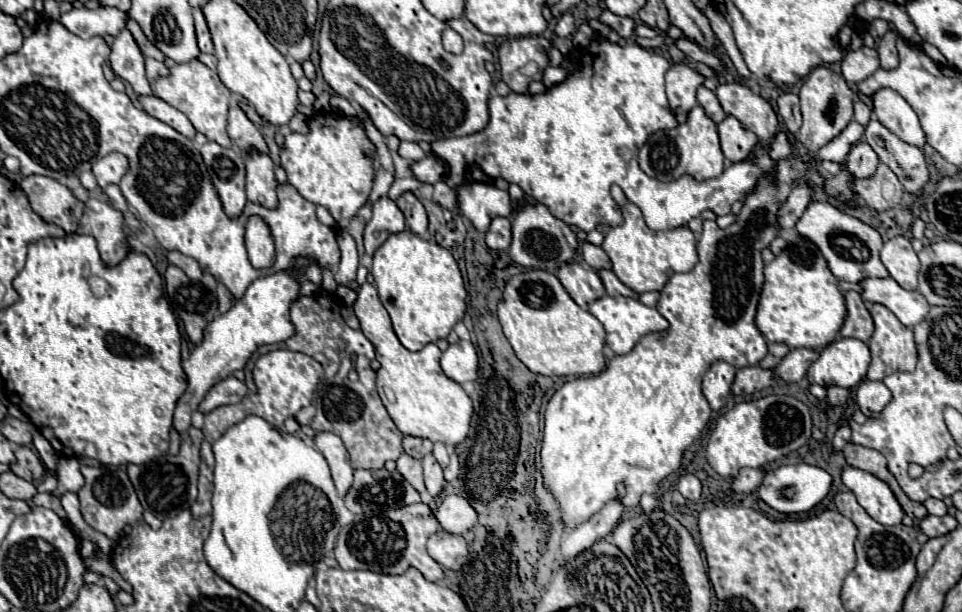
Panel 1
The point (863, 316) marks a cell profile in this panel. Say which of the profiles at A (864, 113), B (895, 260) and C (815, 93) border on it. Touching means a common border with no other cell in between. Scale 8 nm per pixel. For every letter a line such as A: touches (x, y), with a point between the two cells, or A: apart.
A: apart
B: apart
C: apart

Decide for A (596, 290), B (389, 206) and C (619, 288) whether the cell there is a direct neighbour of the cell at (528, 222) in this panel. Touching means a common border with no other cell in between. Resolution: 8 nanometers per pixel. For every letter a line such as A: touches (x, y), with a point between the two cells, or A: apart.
A: touches (561, 263)
B: apart
C: apart

